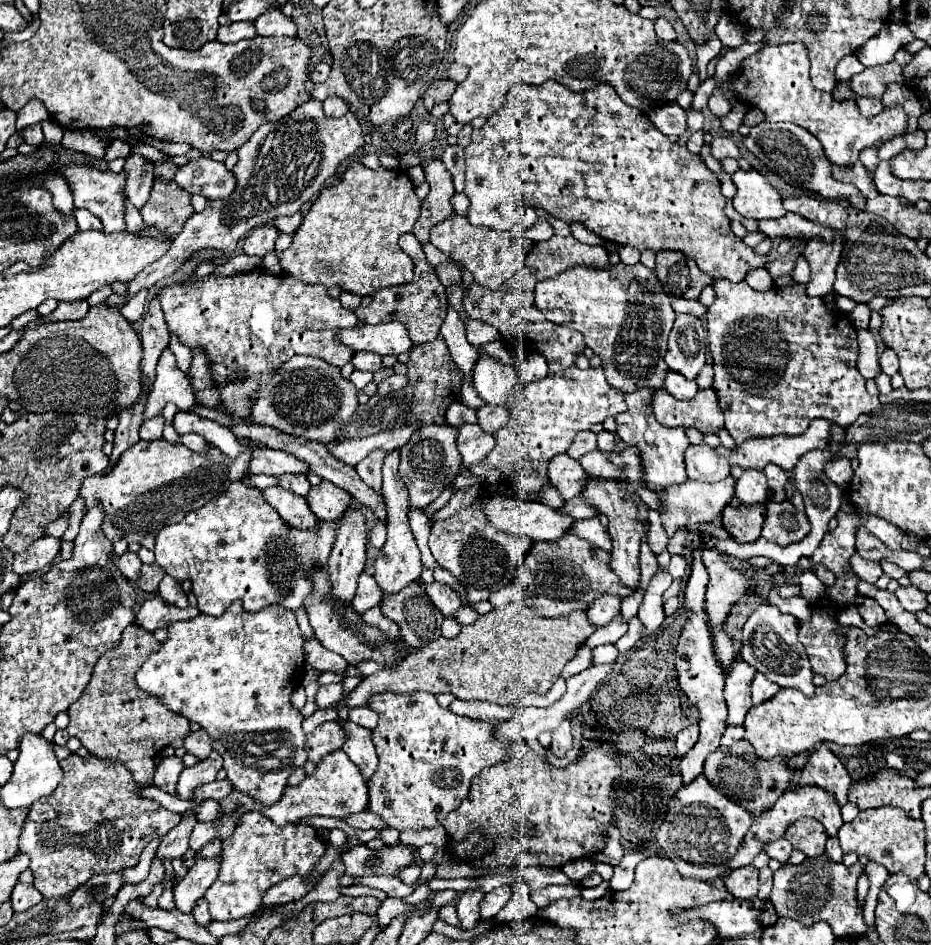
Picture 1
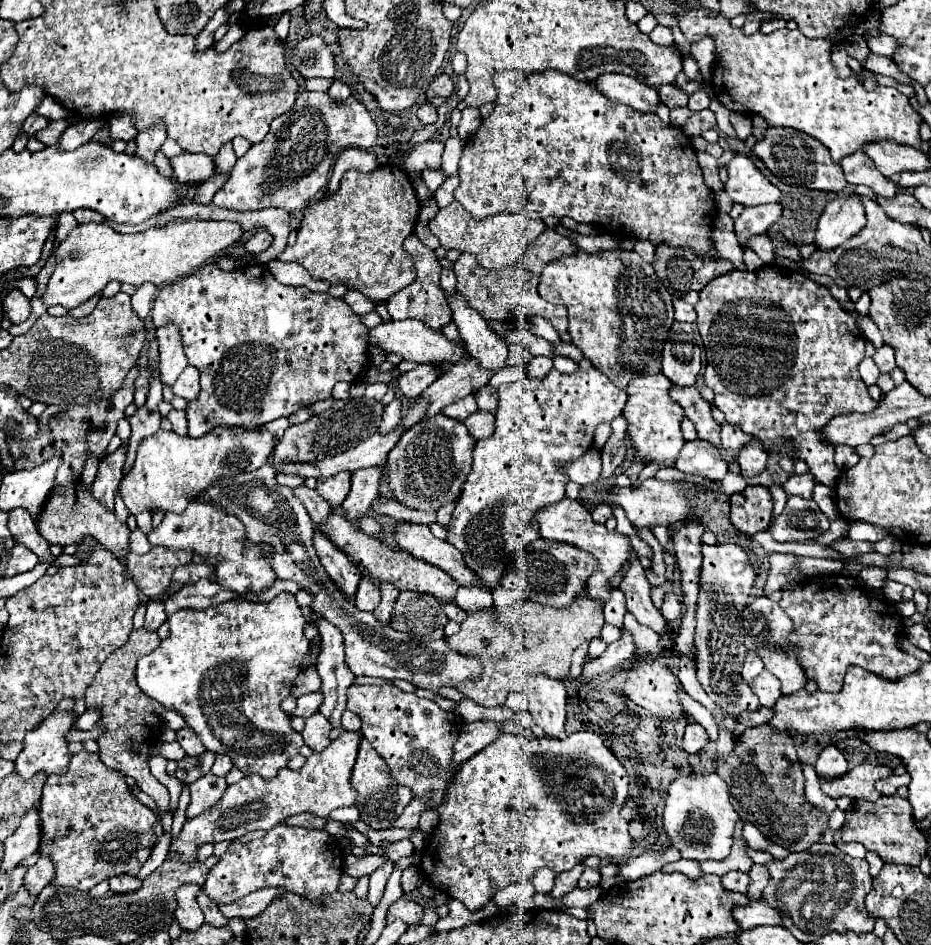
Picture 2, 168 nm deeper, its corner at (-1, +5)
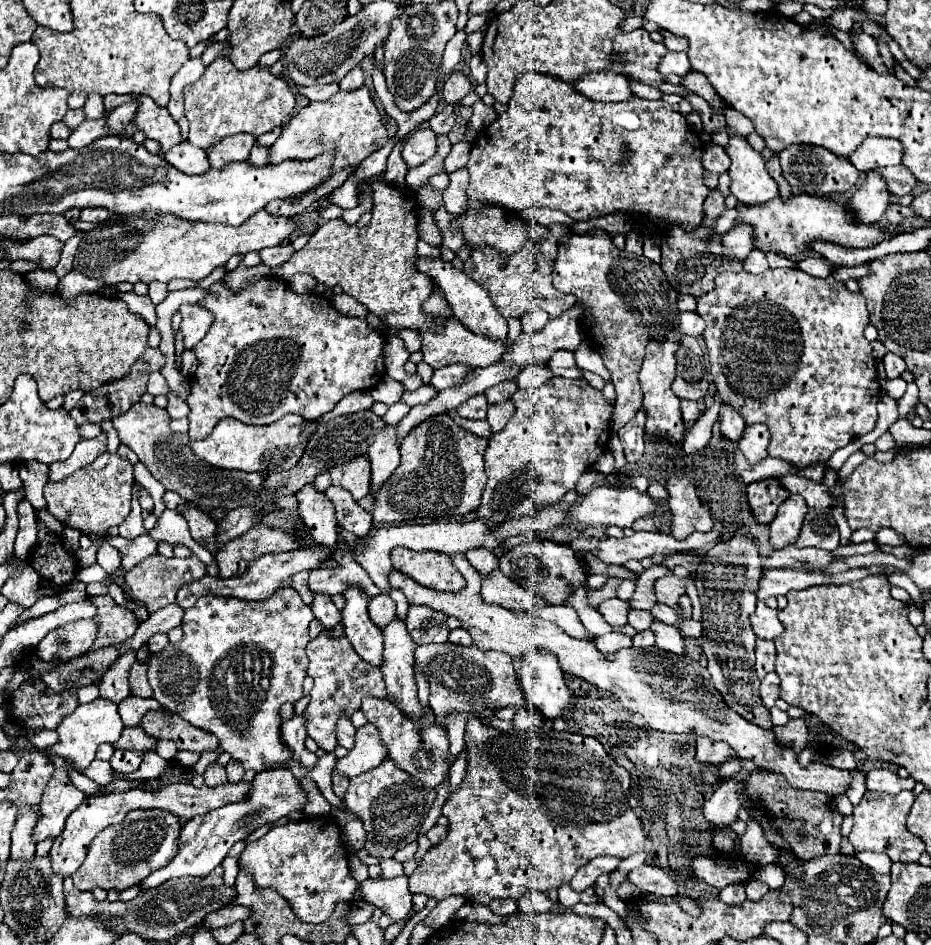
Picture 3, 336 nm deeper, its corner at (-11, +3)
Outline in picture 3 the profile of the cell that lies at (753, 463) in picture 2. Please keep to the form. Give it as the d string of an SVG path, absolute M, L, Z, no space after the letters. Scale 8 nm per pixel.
M747 424L737 446L751 464L757 464L763 458L767 458L769 440L771 438L769 438L769 430L765 424Z

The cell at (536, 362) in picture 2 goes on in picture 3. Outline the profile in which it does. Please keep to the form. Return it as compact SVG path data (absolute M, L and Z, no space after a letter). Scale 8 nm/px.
M559 350L559 352L555 352L547 366L549 366L557 376L563 376L563 378L583 378L583 372L581 372L581 368L579 368L577 362L575 362L575 354L569 352L569 350Z

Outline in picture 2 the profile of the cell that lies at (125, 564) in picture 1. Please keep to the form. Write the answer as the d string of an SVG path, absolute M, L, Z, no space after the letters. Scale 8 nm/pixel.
M81 480L73 482L73 486L69 486L67 494L63 496L55 496L51 494L45 502L41 520L37 524L37 532L49 542L49 544L79 544L81 536L95 536L99 540L99 544L107 550L111 550L117 558L125 558L129 554L129 536L131 530L127 528L127 524L119 522L115 518L115 514L111 510L105 510L105 506L101 506L99 502L93 500L91 490L83 490L81 488Z

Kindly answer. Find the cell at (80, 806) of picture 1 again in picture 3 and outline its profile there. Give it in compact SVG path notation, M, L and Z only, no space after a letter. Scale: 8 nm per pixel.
M151 808L129 812L121 824L107 826L93 838L85 862L81 864L77 874L71 876L75 888L85 892L93 888L121 892L125 888L139 884L151 872L163 868L173 860L173 856L177 856L179 832L181 832L179 818L167 810Z

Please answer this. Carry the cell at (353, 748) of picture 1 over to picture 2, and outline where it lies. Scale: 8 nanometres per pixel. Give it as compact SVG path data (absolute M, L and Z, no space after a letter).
M361 738L361 744L359 744L359 754L357 754L353 774L351 774L351 782L359 792L355 808L359 810L361 820L375 830L389 828L391 822L397 818L397 814L401 814L401 810L413 798L405 786L393 786L393 780L389 778L389 770L385 766L385 762L381 760L381 756L373 750L373 746L365 738Z

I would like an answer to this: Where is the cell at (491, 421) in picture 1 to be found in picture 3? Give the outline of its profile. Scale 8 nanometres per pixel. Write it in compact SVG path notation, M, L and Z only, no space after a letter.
M515 380L501 382L501 384L493 386L493 388L487 388L487 392L485 392L487 402L489 402L489 404L499 404L499 402L503 402L503 400L509 400L509 398L515 394L517 388L519 388L519 386L517 386Z

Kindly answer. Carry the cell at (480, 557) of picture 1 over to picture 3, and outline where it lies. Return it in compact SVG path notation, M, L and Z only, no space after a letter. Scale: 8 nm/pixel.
M551 378L535 390L517 390L511 400L517 406L515 416L499 434L489 438L489 448L485 452L485 472L489 480L483 490L481 506L477 508L477 518L487 518L491 524L501 524L503 520L511 520L515 516L527 516L535 512L537 506L561 500L567 490L575 488L581 474L589 470L605 452L605 444L611 436L609 428L613 406L587 380Z

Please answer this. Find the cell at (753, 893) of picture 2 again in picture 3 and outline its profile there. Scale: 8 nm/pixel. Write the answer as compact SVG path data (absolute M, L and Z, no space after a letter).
M749 880L745 884L745 890L747 890L747 900L757 902L757 900L761 900L769 892L769 886L765 882L761 882L761 880Z

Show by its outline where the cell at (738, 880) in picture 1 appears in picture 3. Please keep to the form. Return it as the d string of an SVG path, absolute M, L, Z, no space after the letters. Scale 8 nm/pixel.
M729 884L719 892L719 898L729 906L739 906L745 902L745 886L743 884Z

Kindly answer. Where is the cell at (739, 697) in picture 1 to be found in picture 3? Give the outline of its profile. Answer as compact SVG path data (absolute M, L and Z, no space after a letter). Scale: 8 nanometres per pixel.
M757 640L755 654L757 654L757 664L755 664L757 676L763 678L769 672L773 672L773 668L775 668L775 644L771 640Z

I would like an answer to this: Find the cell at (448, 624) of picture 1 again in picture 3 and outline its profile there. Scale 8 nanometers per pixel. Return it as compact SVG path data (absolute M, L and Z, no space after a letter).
M457 628L457 630L451 630L451 632L449 632L447 642L451 642L451 644L459 644L459 646L471 646L471 644L473 644L473 638L471 638L471 634L469 634L467 630Z

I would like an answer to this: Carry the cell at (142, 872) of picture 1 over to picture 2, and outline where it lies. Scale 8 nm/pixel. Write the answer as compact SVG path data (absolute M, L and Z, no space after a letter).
M119 874L119 876L109 878L109 890L113 890L113 892L129 892L129 890L137 890L139 886L141 886L139 876Z

